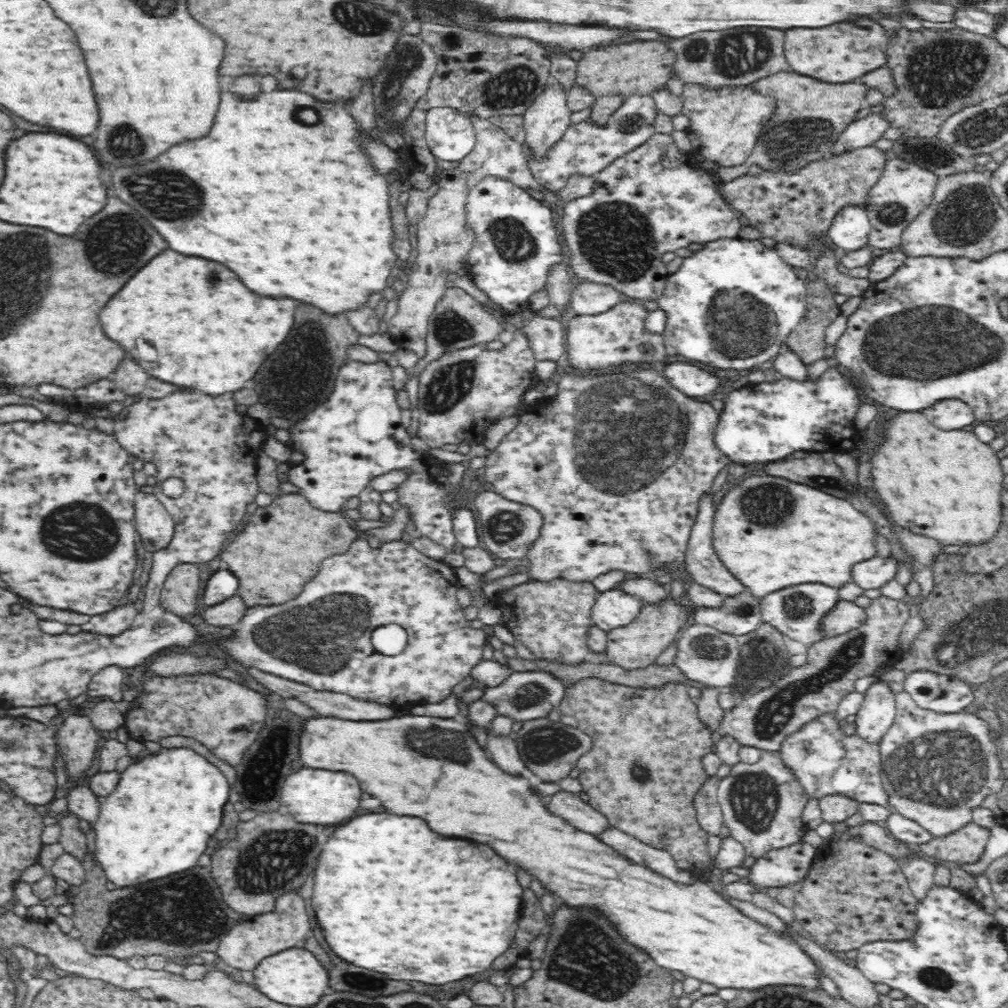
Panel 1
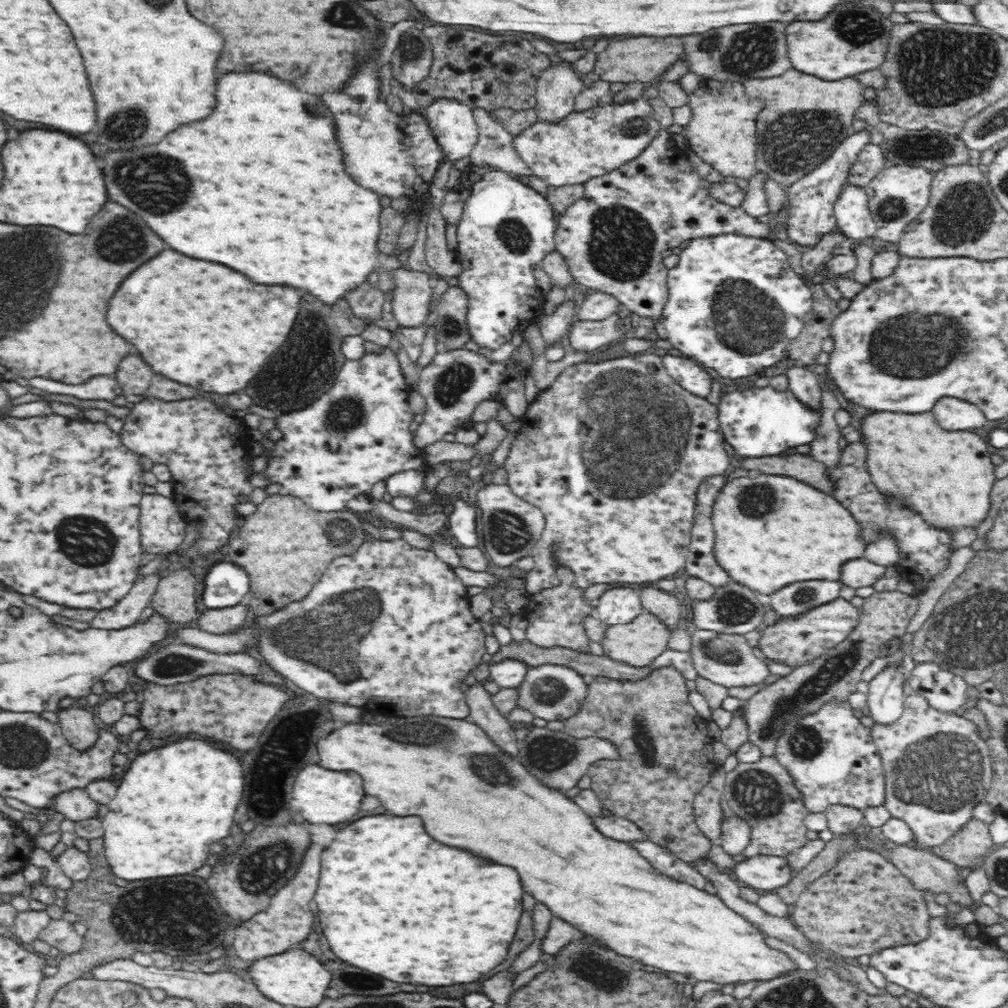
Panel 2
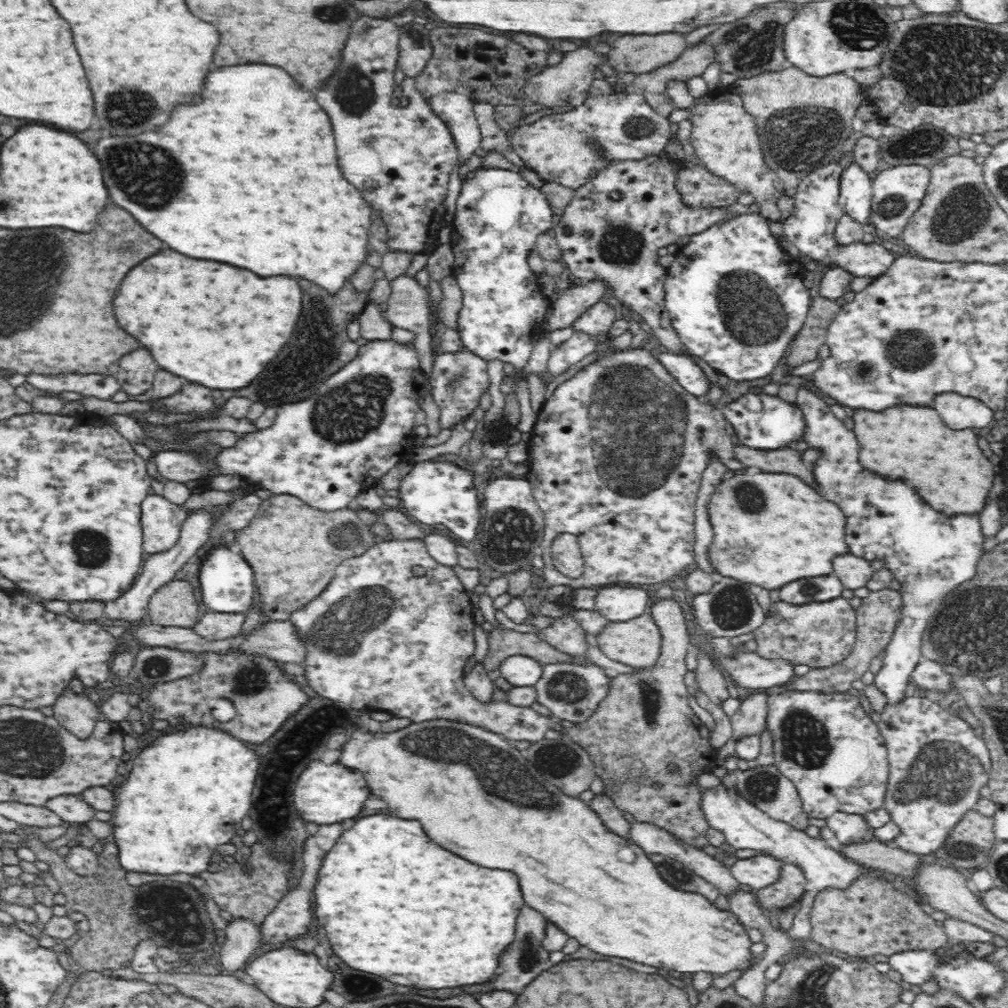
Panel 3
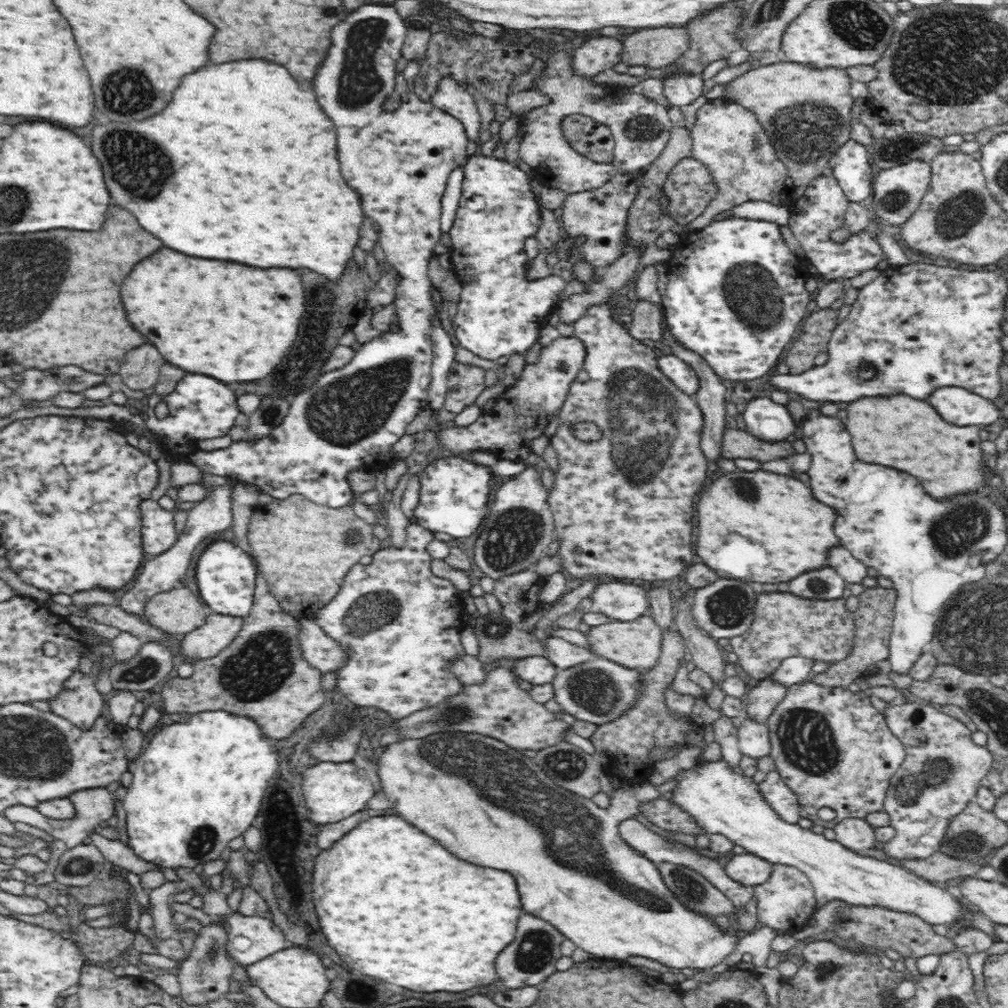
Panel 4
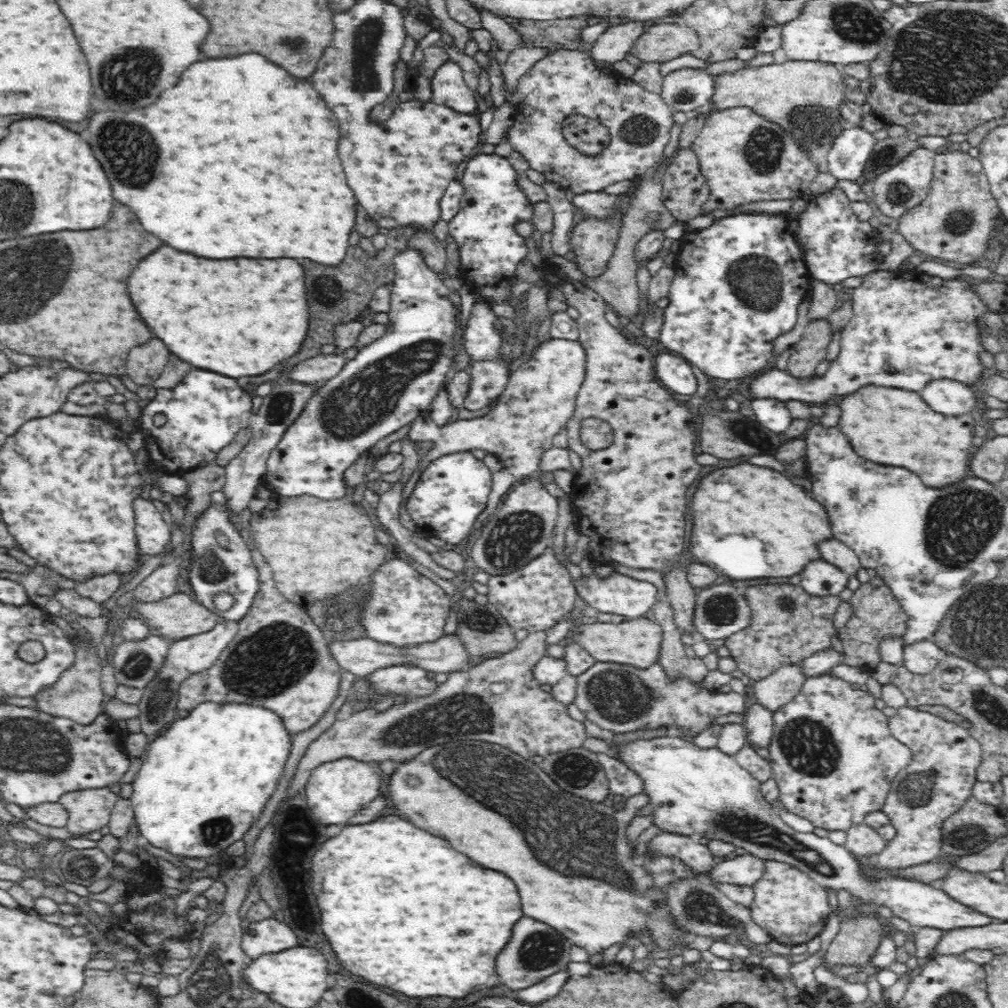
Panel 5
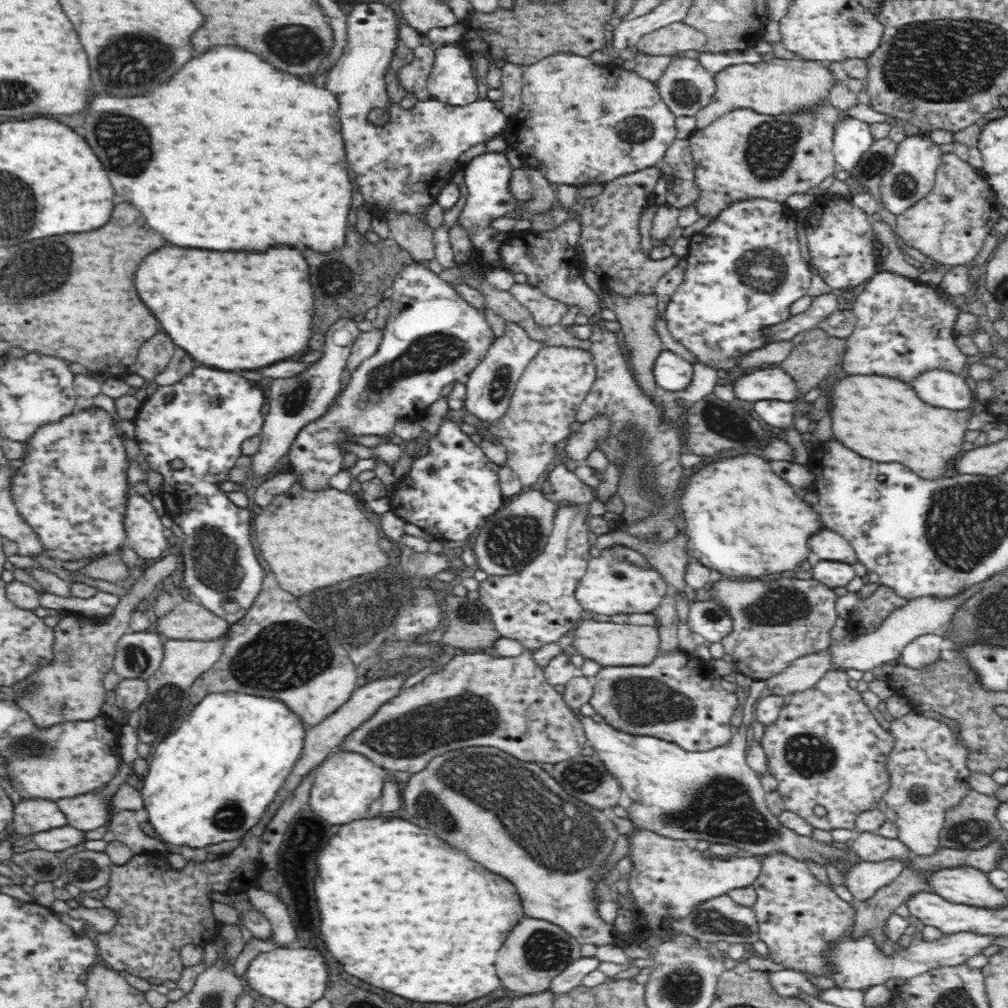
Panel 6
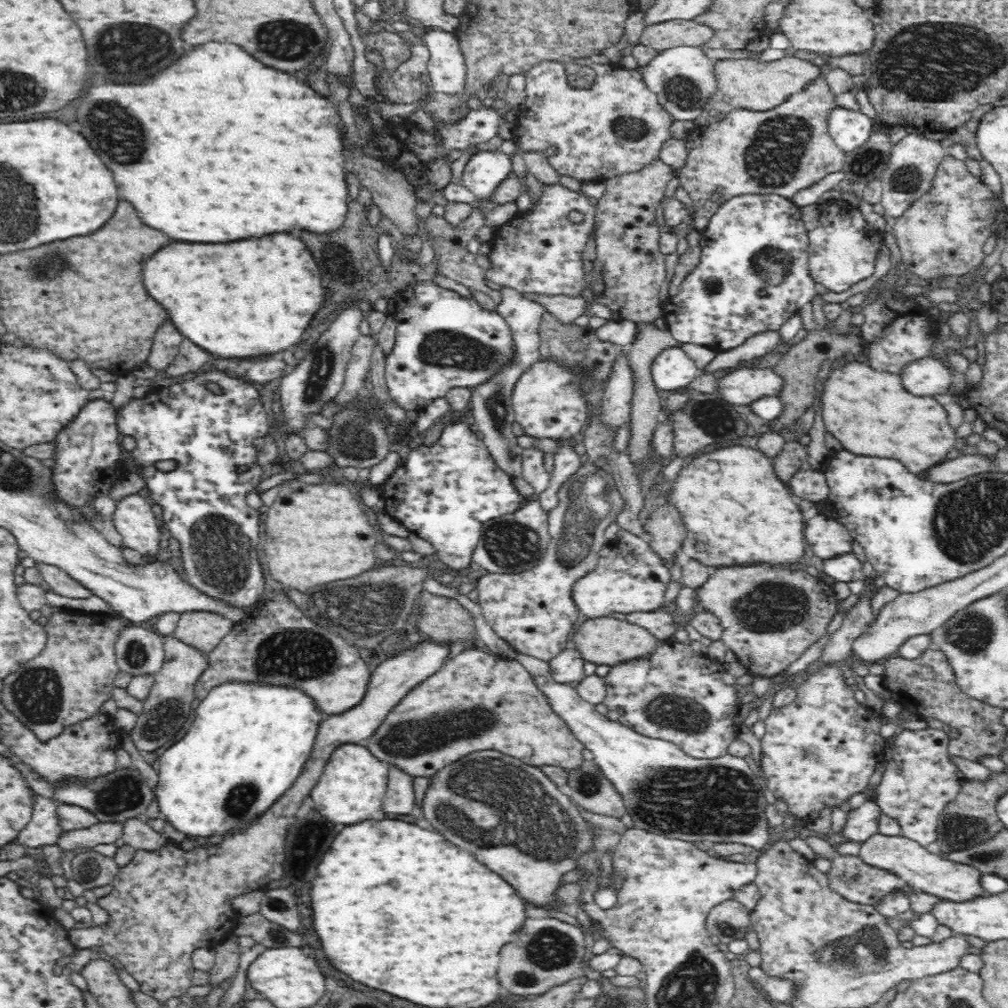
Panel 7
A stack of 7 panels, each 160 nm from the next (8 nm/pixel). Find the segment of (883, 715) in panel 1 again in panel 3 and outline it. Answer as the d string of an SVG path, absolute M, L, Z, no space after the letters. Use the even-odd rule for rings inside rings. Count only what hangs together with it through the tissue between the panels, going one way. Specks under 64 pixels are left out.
M800 386L796 390L796 404L802 408L808 422L804 440L808 446L822 448L824 454L814 466L816 480L826 490L826 498L834 500L848 518L846 542L850 552L867 560L883 558L886 567L902 584L902 620L884 650L880 672L873 680L876 689L886 698L886 708L894 708L906 699L909 680L922 660L921 635L928 620L950 590L974 576L976 562L985 554L980 549L985 538L978 535L978 515L944 518L920 502L912 484L890 484L866 472L858 462L860 444L856 436L834 418L826 400L816 396L810 388Z

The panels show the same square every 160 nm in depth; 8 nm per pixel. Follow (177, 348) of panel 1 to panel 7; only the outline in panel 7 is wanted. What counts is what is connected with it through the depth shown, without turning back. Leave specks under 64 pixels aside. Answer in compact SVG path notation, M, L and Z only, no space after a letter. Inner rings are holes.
M282 232L282 236L262 236L262 240L240 240L238 244L182 244L182 242L174 242L170 246L158 250L150 260L146 260L142 274L144 274L144 286L146 286L148 294L170 312L170 318L176 324L176 328L180 330L180 334L190 338L200 348L204 348L212 354L218 354L222 358L246 358L246 356L276 354L280 350L286 350L286 348L298 344L304 330L308 328L310 320L318 312L318 306L320 306L322 294L324 294L320 270L318 270L316 260L312 258L312 252L306 248L306 244L300 238L294 238L288 232Z

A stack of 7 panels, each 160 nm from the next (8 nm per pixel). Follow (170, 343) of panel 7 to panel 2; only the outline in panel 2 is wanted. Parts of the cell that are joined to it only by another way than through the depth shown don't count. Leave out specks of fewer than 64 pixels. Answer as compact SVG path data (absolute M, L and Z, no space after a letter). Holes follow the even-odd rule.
M128 356L118 366L116 380L126 394L142 394L150 386L152 370L140 356Z

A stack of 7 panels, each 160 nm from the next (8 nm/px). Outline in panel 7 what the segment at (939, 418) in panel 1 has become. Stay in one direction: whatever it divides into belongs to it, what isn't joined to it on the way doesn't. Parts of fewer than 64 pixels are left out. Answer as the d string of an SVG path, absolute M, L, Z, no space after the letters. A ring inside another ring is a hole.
M918 359L917 363L906 363L899 372L904 388L914 396L933 397L934 394L955 392L950 370L942 364L942 359Z

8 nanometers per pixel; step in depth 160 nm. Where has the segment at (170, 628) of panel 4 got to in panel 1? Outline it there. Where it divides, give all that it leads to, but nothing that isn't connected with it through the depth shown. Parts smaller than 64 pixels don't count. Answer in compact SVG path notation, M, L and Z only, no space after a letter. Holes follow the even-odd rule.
M196 563L176 564L164 578L159 602L168 612L190 614L195 612L196 596L200 592L200 566Z

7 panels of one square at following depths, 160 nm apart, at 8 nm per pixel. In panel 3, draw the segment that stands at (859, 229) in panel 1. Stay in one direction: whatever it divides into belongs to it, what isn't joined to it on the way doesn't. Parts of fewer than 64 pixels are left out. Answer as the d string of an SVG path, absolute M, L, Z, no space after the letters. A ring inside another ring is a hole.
M856 163L842 174L839 186L839 206L843 215L848 216L858 226L871 230L873 190L871 178L867 176Z

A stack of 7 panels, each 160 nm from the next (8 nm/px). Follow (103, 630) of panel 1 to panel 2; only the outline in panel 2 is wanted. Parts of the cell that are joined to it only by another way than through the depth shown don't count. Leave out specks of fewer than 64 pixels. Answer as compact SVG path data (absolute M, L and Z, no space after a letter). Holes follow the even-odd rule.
M157 574L148 577L138 576L126 598L122 598L116 606L98 612L96 618L90 622L90 626L98 629L120 630L137 624L137 621L142 618L142 611L151 602L158 579L160 576Z

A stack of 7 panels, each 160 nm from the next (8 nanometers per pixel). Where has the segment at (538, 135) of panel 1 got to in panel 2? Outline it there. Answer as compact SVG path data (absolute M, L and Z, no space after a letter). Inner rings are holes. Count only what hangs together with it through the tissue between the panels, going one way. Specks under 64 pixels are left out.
M554 65L545 70L535 88L536 122L558 124L574 113L576 95L587 79L576 76L568 65Z

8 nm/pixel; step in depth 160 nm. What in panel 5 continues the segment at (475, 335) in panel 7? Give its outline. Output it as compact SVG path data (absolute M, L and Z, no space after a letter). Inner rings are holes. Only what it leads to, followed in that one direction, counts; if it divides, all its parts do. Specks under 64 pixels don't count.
M408 248L406 252L402 254L397 254L393 258L393 263L395 266L395 278L392 284L392 289L390 293L390 306L387 312L389 316L389 322L386 327L386 332L378 337L378 340L371 341L370 344L364 346L360 349L356 356L347 360L344 368L340 370L338 376L334 376L332 380L328 380L318 392L314 398L306 400L306 406L302 408L302 413L294 423L292 423L286 429L286 432L282 434L278 444L275 445L274 450L270 452L268 460L266 460L266 482L278 492L285 497L297 497L300 495L310 495L322 500L334 500L341 499L344 494L346 494L346 485L343 481L344 471L358 460L358 457L362 453L370 451L370 448L382 440L385 436L390 436L394 434L397 430L400 430L402 426L406 424L411 424L414 420L420 417L420 412L422 410L428 410L430 404L434 402L434 397L438 394L438 390L443 388L444 376L448 374L452 362L454 362L454 334L456 334L456 308L454 304L450 301L450 288L444 285L443 276L434 273L431 268L425 263L422 252L420 249Z

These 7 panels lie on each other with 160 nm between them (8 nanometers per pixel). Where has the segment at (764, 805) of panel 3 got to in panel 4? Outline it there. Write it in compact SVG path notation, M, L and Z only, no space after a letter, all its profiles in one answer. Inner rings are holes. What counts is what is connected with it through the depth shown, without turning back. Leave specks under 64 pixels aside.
M777 770L770 771L766 780L762 780L760 784L756 783L756 787L780 818L789 823L797 823L801 819L798 796L784 782Z

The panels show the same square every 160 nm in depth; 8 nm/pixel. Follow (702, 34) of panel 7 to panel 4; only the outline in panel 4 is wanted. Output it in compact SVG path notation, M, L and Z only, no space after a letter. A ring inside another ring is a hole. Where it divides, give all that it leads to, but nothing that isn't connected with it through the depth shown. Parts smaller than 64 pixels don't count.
M685 26L640 30L636 34L624 32L623 36L621 61L628 66L662 68L673 64L690 46Z

